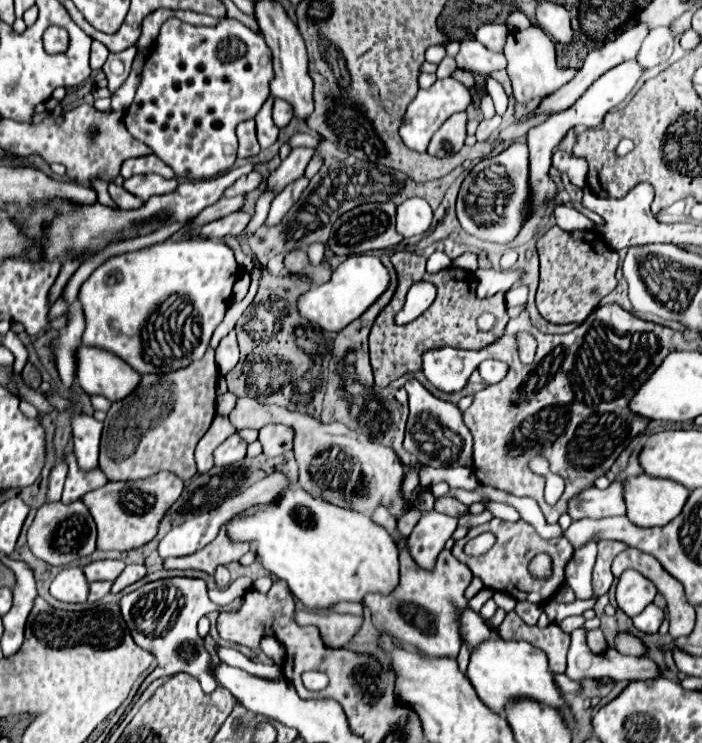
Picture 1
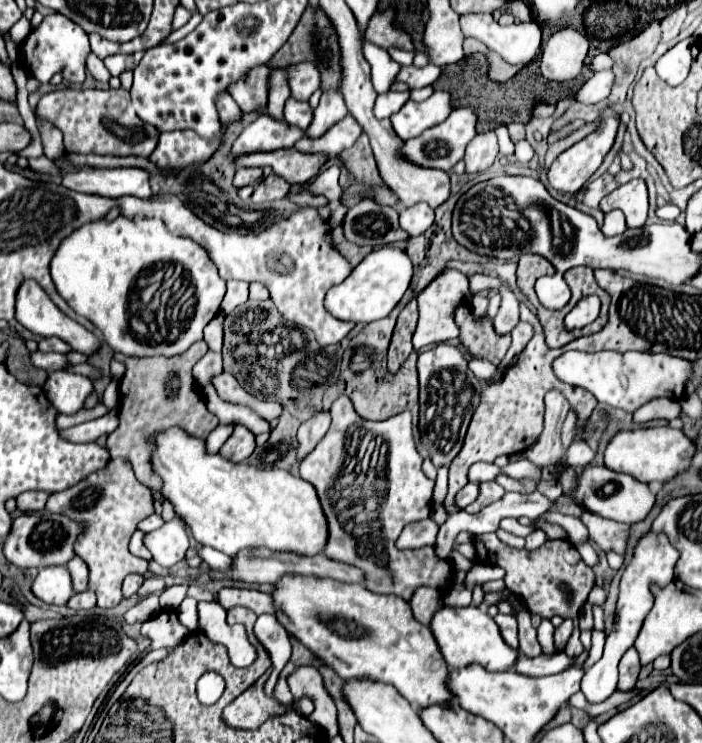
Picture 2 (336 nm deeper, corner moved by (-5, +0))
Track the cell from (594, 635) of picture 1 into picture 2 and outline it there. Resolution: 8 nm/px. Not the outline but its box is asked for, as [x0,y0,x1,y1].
[473,533,595,655]

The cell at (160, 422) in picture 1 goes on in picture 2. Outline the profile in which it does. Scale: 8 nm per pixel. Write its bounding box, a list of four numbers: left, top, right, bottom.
[107,341,217,495]

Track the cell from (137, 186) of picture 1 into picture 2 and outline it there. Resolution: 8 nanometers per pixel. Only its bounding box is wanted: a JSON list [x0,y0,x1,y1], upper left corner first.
[63,167,149,197]

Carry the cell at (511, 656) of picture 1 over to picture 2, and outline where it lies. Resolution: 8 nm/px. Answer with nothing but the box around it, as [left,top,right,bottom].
[431,607,519,671]

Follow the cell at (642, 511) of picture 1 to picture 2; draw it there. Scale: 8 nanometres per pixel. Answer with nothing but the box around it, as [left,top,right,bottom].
[573,465,655,525]

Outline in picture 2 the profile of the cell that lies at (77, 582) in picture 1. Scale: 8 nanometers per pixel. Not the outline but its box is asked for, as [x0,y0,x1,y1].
[33,567,73,605]

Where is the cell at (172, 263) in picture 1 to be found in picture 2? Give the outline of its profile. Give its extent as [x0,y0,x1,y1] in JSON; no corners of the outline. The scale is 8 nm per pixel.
[51,217,225,357]

